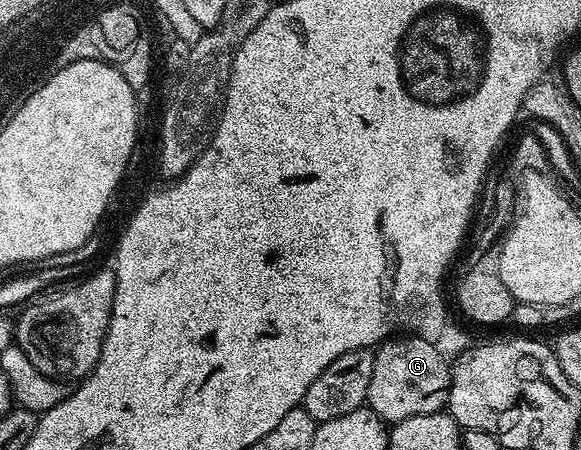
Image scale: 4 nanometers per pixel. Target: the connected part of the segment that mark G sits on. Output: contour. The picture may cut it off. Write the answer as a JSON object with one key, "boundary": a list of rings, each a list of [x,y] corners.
{"boundary":[[[398,335],[377,346],[372,367],[372,383],[368,383],[366,405],[377,417],[387,423],[412,419],[412,415],[428,415],[447,408],[450,399],[451,366],[446,365],[439,346],[432,341],[413,335]]]}

